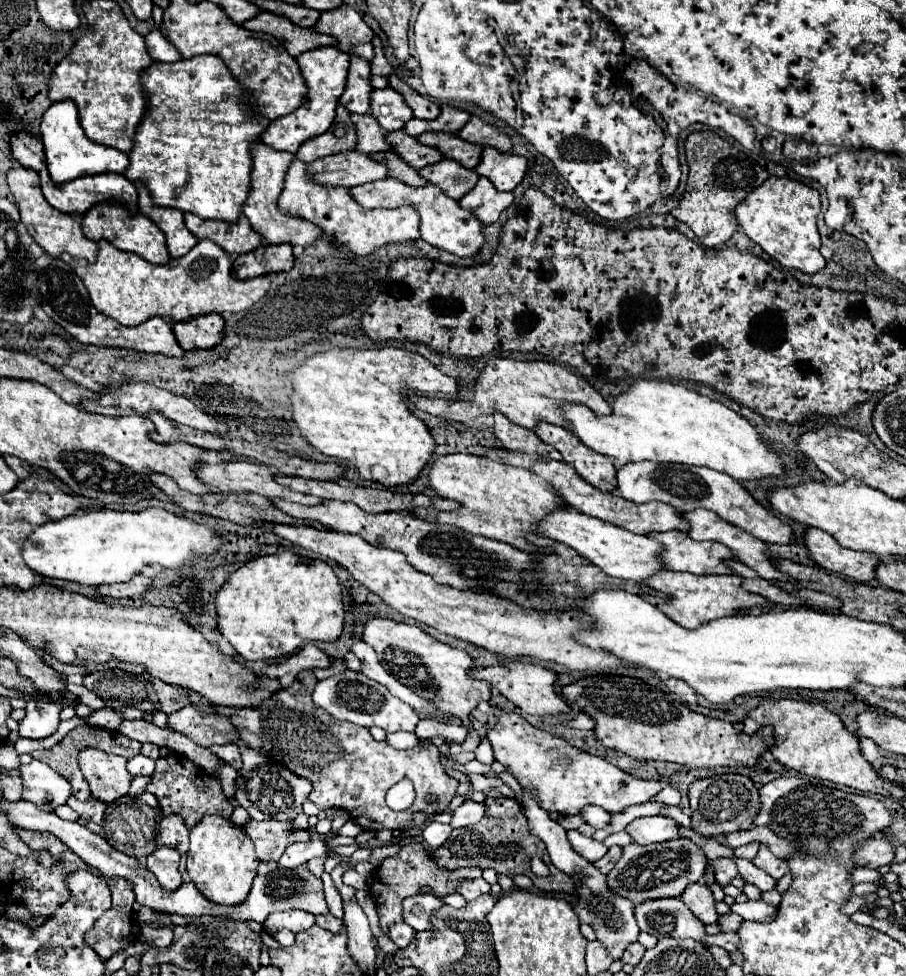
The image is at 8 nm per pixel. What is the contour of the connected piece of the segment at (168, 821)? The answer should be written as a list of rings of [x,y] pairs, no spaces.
[[[178,815],[162,817],[158,831],[158,847],[172,847],[180,855],[188,851],[188,827],[182,817]]]

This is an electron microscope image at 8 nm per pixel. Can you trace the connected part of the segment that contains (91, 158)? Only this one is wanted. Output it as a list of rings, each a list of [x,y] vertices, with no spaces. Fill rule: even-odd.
[[[70,99],[50,105],[50,109],[42,117],[40,137],[42,137],[44,149],[46,149],[46,163],[48,163],[48,171],[50,171],[50,177],[54,183],[66,183],[76,177],[100,175],[100,173],[122,175],[128,169],[128,155],[126,153],[116,151],[114,147],[94,143],[92,139],[88,139],[84,135],[84,129],[80,127],[78,107]]]

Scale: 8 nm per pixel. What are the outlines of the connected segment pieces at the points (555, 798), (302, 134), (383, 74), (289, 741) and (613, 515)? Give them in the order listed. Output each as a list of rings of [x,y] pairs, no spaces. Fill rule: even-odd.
[[[502,713],[486,737],[494,749],[494,759],[506,765],[520,785],[534,787],[544,809],[562,815],[580,815],[588,805],[598,805],[608,813],[622,813],[626,807],[646,803],[664,787],[672,785],[668,779],[634,777],[602,757],[590,755],[548,731],[532,727],[518,713]]]
[[[318,47],[312,49],[300,57],[296,57],[302,75],[306,77],[308,85],[308,101],[300,105],[294,113],[288,113],[280,119],[274,119],[268,129],[264,131],[262,141],[278,151],[288,151],[288,149],[298,149],[304,141],[326,133],[326,129],[332,125],[336,117],[336,105],[340,95],[344,93],[346,87],[346,75],[348,75],[348,65],[350,65],[350,55],[340,51],[338,47]]]
[[[374,37],[372,45],[374,45],[374,53],[376,53],[376,57],[370,61],[370,65],[372,65],[372,85],[376,89],[384,89],[384,87],[388,87],[388,77],[394,73],[394,67],[384,57],[380,37]]]
[[[302,671],[288,689],[282,689],[274,697],[266,699],[262,707],[238,709],[230,721],[240,731],[242,741],[254,749],[272,753],[276,761],[294,769],[296,775],[312,779],[314,789],[310,799],[320,809],[346,809],[362,829],[408,829],[412,813],[438,813],[448,807],[456,795],[458,781],[444,771],[440,753],[434,745],[398,751],[386,741],[374,741],[366,727],[340,721],[318,707],[312,701],[314,683],[318,683],[314,671]],[[400,779],[410,779],[414,783],[416,801],[408,811],[396,813],[386,805],[384,795]],[[428,795],[434,795],[436,801],[428,803]]]
[[[492,447],[492,451],[496,453],[498,461],[500,463],[506,463],[506,465],[516,465],[516,467],[524,467],[524,469],[530,469],[532,473],[544,477],[554,489],[556,493],[562,497],[562,501],[574,509],[578,509],[580,513],[586,513],[586,515],[592,515],[592,517],[598,517],[602,521],[608,521],[608,523],[614,523],[618,527],[624,527],[632,533],[652,533],[652,531],[672,531],[672,529],[678,529],[678,531],[688,531],[688,525],[684,525],[684,521],[680,521],[680,513],[676,509],[672,509],[670,505],[664,505],[664,503],[658,503],[658,501],[650,501],[650,503],[630,503],[630,501],[624,501],[622,497],[616,497],[612,493],[602,493],[600,489],[592,487],[590,483],[586,483],[584,479],[578,477],[578,473],[564,461],[554,461],[554,459],[546,459],[542,455],[524,455],[524,453],[516,453],[516,451],[508,451],[504,447]]]

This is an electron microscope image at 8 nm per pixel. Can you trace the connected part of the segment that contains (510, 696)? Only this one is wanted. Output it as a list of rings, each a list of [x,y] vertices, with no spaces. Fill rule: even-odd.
[[[510,663],[510,665],[482,667],[482,669],[472,667],[470,675],[476,677],[476,679],[488,681],[492,687],[496,687],[500,691],[502,697],[512,701],[524,713],[530,713],[530,715],[554,715],[554,713],[570,711],[568,703],[554,691],[556,673],[552,669],[544,669],[544,667],[532,665],[532,663]]]

